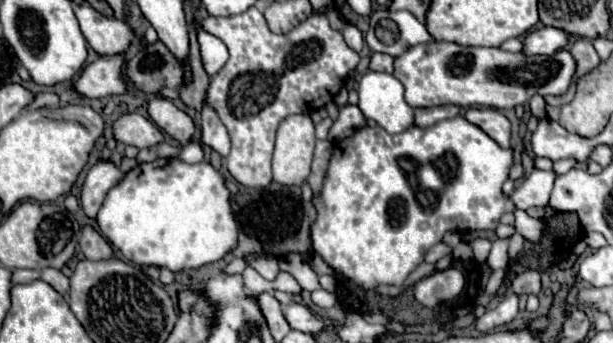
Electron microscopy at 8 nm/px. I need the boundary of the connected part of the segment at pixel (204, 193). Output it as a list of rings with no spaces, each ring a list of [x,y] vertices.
[[[177,158],[159,160],[165,166],[137,164],[125,178],[113,186],[97,212],[99,232],[111,242],[119,256],[133,264],[147,266],[165,266],[171,272],[199,268],[223,258],[237,244],[237,222],[229,206],[229,190],[223,184],[223,176],[207,162],[183,164]]]

